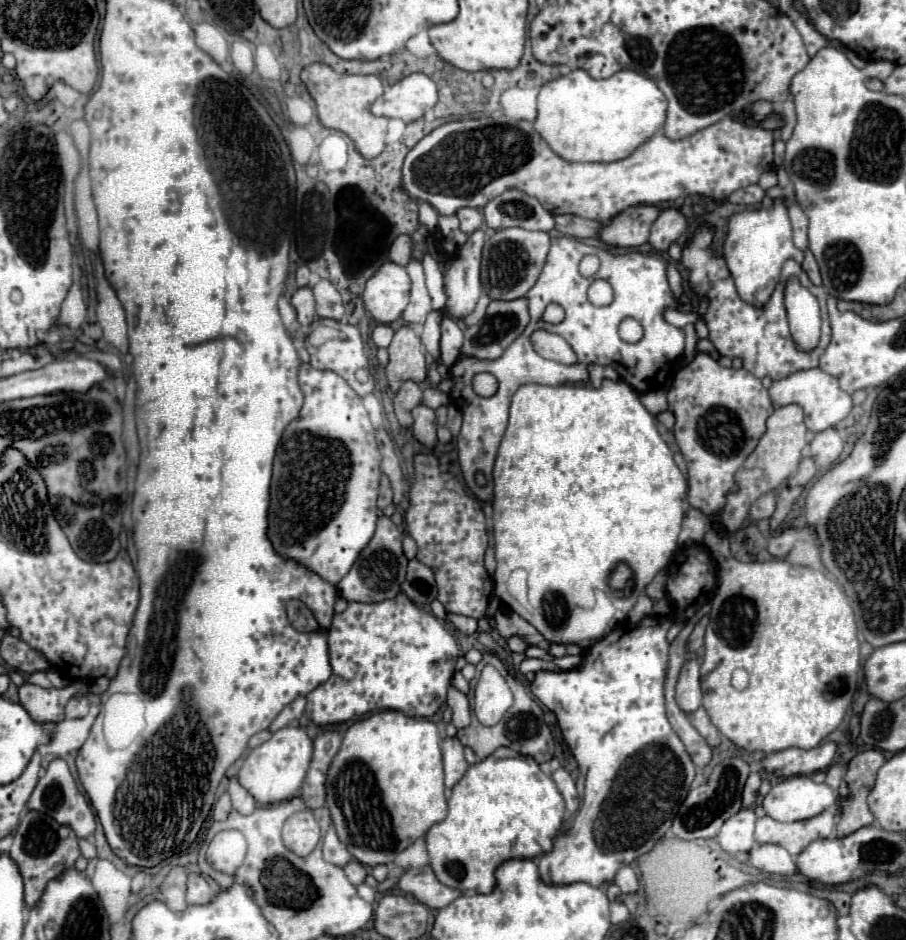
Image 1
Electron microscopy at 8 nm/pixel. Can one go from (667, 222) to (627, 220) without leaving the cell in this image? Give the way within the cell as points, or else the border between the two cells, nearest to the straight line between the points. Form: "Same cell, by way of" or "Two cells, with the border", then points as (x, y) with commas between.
Two cells, with the border (647, 245), (652, 225), (656, 222), (656, 219), (658, 219), (660, 213), (662, 213), (663, 210)

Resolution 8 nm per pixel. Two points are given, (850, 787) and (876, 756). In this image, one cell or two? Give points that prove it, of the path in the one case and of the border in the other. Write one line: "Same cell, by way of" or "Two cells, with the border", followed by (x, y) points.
Same cell, by way of (876, 764)

